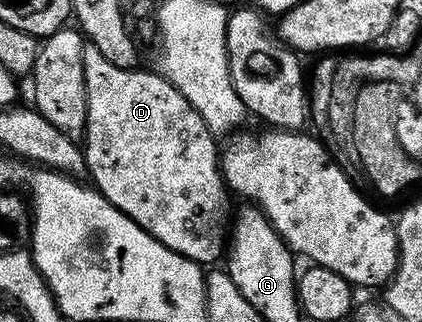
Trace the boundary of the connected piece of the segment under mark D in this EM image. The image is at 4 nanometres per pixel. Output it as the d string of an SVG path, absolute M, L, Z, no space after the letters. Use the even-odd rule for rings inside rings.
M90 43L84 44L83 47L83 66L85 67L85 87L87 88L87 132L81 148L84 157L87 158L87 173L95 180L92 181L94 188L103 194L106 201L113 203L113 207L117 207L126 217L133 219L133 223L137 223L145 232L153 235L153 239L157 239L165 247L177 251L177 255L194 261L200 267L214 266L218 262L215 260L219 256L221 256L220 258L224 256L225 242L229 237L229 213L227 217L229 190L223 180L221 153L217 145L215 149L216 134L209 131L205 119L201 119L201 115L197 115L197 111L189 103L189 99L185 99L185 95L181 95L181 91L177 91L177 87L170 85L166 77L158 72L155 72L156 74L146 73L143 67L134 69L113 67L113 63L105 60L101 51L97 51L97 47L93 47Z

